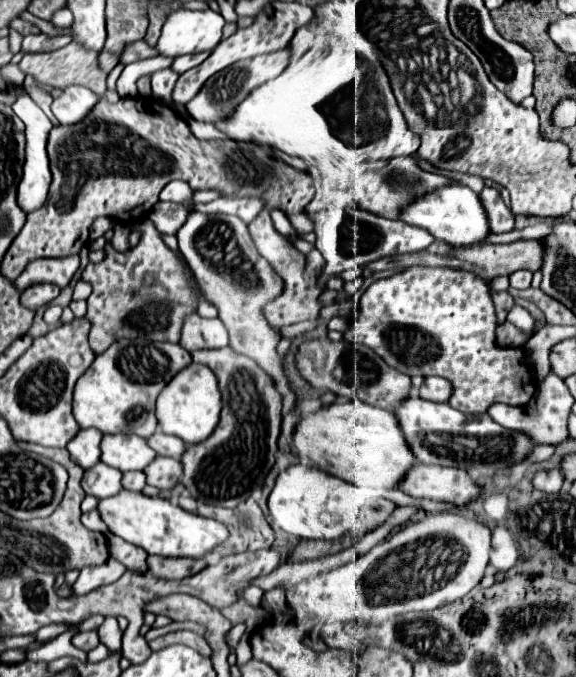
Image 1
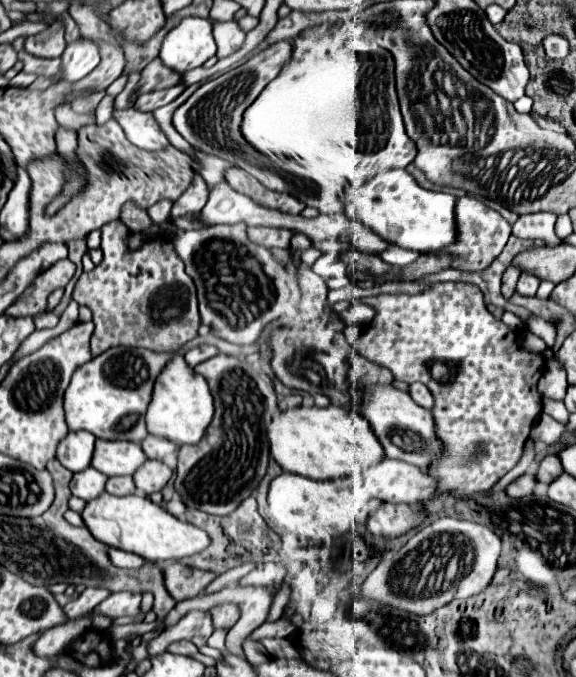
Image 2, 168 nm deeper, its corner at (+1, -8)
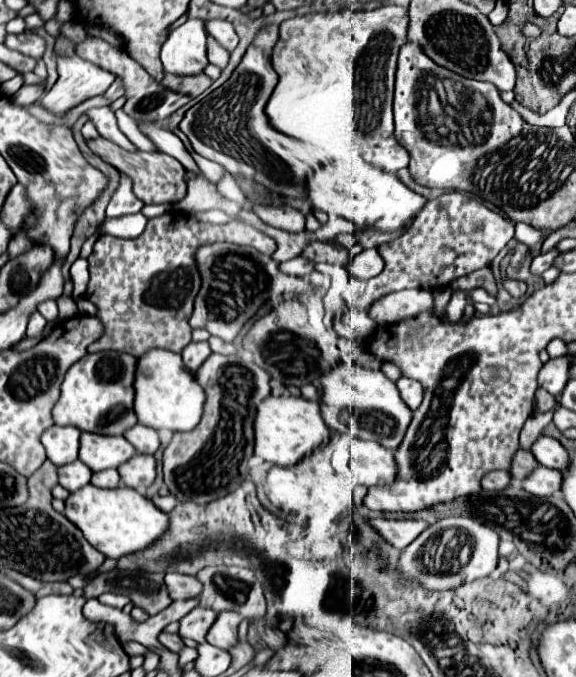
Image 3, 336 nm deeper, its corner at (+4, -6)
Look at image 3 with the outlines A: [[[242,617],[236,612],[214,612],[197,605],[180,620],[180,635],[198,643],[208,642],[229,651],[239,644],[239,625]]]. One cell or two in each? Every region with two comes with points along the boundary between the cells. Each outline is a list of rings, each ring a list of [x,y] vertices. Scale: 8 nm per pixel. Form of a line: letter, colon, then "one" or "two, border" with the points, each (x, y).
A: two, border (219, 613), (207, 632), (206, 640)

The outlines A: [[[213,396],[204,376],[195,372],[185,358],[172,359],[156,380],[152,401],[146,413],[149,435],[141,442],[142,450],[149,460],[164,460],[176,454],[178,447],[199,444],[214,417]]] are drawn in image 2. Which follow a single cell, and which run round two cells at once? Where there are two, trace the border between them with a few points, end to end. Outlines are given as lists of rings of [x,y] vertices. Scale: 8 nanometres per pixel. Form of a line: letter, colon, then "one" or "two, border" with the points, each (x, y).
A: two, border (149, 435), (164, 437), (173, 441), (178, 446)

